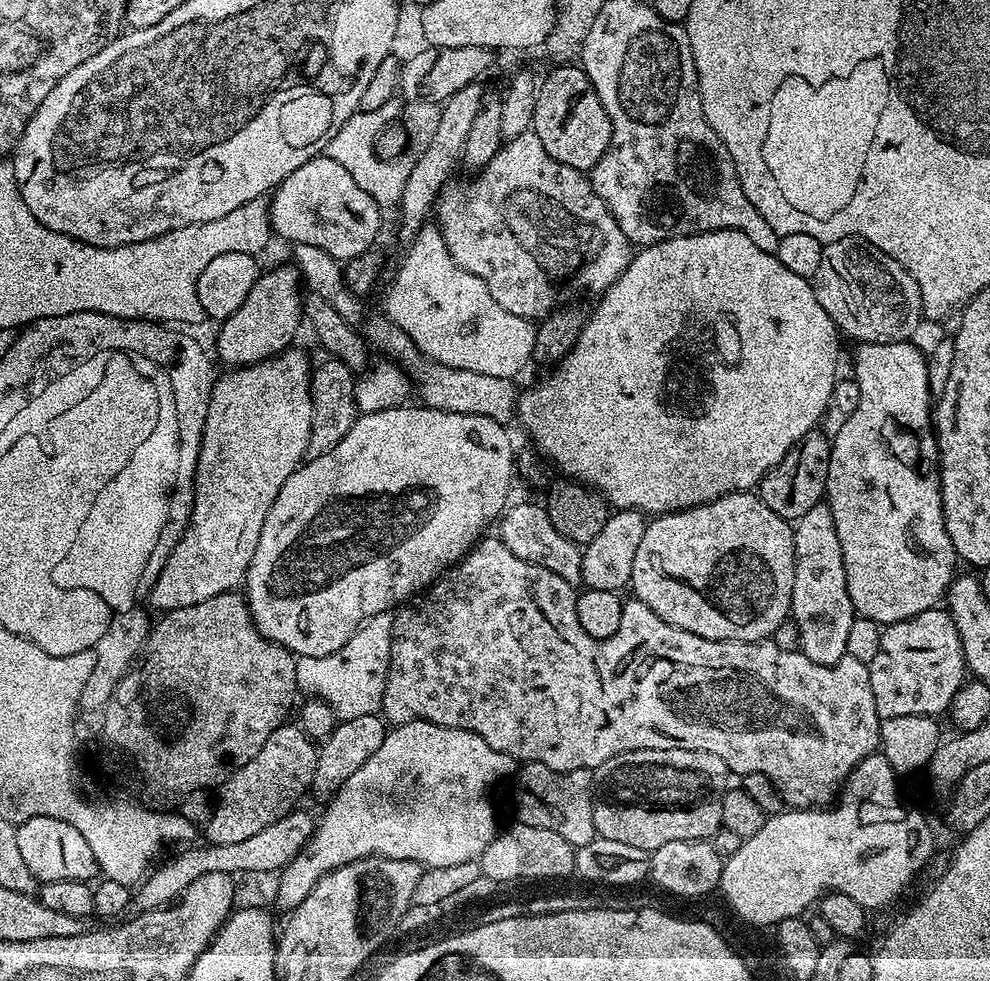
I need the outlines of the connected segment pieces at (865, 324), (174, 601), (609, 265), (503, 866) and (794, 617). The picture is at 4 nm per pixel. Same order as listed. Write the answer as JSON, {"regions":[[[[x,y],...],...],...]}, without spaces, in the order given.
{"regions":[[[[847,236],[823,245],[814,287],[822,310],[830,314],[837,329],[845,337],[853,336],[853,341],[862,344],[908,340],[922,318],[918,282],[914,282],[890,254],[882,254],[878,246],[858,236]]],[[[296,346],[289,347],[278,356],[271,356],[257,364],[249,364],[245,368],[233,367],[225,374],[217,375],[210,394],[210,410],[206,410],[206,430],[199,433],[200,453],[196,459],[196,477],[190,482],[192,488],[192,513],[184,533],[180,535],[179,542],[174,546],[172,553],[166,558],[162,570],[151,581],[152,589],[148,592],[148,600],[157,608],[157,613],[163,614],[170,610],[178,610],[182,606],[194,606],[198,602],[206,602],[206,598],[214,598],[223,592],[230,592],[241,587],[243,578],[248,572],[250,558],[254,558],[254,550],[258,550],[258,534],[262,534],[262,522],[266,522],[266,514],[270,514],[270,506],[274,506],[274,498],[278,498],[278,490],[294,474],[305,459],[312,433],[312,369],[308,364],[308,356],[299,352]]],[[[529,130],[518,134],[518,138],[507,141],[500,151],[494,154],[494,158],[490,158],[488,165],[481,168],[471,179],[469,184],[452,182],[441,188],[440,197],[436,199],[434,220],[446,242],[446,250],[450,250],[450,258],[454,262],[458,262],[458,266],[462,266],[462,270],[470,270],[470,274],[474,274],[474,278],[482,278],[482,282],[486,282],[490,294],[494,294],[494,302],[498,302],[498,306],[502,306],[502,310],[510,310],[510,314],[518,314],[523,320],[539,322],[549,312],[556,311],[561,302],[567,301],[569,298],[580,298],[576,296],[582,295],[584,288],[588,292],[603,294],[623,274],[626,266],[632,260],[634,245],[626,238],[622,226],[618,226],[614,214],[610,214],[607,200],[598,198],[591,179],[585,173],[550,158],[550,154],[546,154],[542,142],[538,142],[536,132]]],[[[519,822],[513,828],[497,831],[496,837],[486,846],[479,858],[480,871],[492,880],[552,880],[555,876],[572,876],[576,871],[576,849],[554,834],[554,830],[542,830],[538,826],[526,826]]],[[[821,502],[806,510],[800,520],[794,524],[794,586],[792,587],[791,623],[796,623],[796,632],[800,635],[799,651],[819,664],[837,664],[849,651],[848,639],[852,636],[852,623],[858,620],[854,606],[850,602],[850,590],[846,590],[846,566],[842,562],[842,546],[834,530],[834,518],[827,503]]]]}

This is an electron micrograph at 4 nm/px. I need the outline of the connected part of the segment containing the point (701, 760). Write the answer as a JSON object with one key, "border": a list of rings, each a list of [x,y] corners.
{"border":[[[630,750],[604,760],[594,770],[594,803],[592,817],[596,835],[613,842],[624,842],[651,854],[666,842],[687,840],[711,841],[720,823],[722,798],[730,787],[730,773],[726,762],[709,752],[698,750]]]}

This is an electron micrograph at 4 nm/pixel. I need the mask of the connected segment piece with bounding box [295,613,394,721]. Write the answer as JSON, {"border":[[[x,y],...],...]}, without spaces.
{"border":[[[384,613],[371,616],[364,622],[341,650],[334,654],[310,658],[299,656],[296,659],[295,678],[297,689],[309,697],[323,700],[329,704],[337,719],[360,718],[364,714],[377,715],[381,711],[381,702],[385,692],[385,679],[388,677],[390,642],[392,641],[393,615]]]}

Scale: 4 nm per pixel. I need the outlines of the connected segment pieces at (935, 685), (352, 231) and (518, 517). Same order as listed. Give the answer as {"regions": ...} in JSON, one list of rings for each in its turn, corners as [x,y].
{"regions":[[[[937,606],[922,614],[914,614],[914,618],[889,624],[881,632],[884,633],[880,636],[880,645],[868,664],[870,690],[874,690],[874,706],[881,720],[902,718],[902,714],[936,718],[939,717],[939,712],[947,713],[951,709],[954,694],[958,694],[958,690],[966,683],[964,647],[952,621],[951,612]]],[[[321,154],[312,156],[302,166],[298,166],[294,174],[287,176],[275,188],[270,196],[268,216],[272,220],[272,231],[277,237],[290,240],[293,245],[305,243],[306,246],[321,247],[334,259],[343,262],[361,256],[375,245],[372,243],[375,242],[376,231],[380,228],[382,210],[374,202],[374,198],[370,198],[370,194],[366,194],[366,190],[362,190],[362,186],[358,186],[354,178],[350,178],[346,166],[338,166],[334,158]]],[[[543,503],[515,504],[505,508],[498,520],[498,525],[500,524],[498,537],[506,549],[517,558],[552,571],[570,585],[579,585],[584,557],[581,545],[554,530],[554,522],[550,522],[550,514]]]]}

